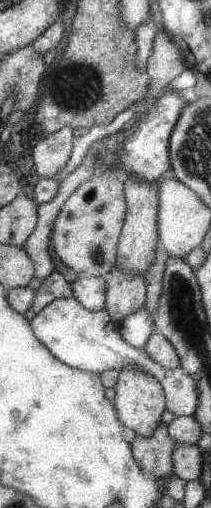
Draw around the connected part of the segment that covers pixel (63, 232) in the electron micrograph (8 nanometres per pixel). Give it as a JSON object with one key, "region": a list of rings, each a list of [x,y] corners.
{"region":[[[118,167],[114,169],[96,170],[84,183],[81,183],[64,201],[62,209],[56,215],[50,233],[51,249],[58,256],[58,259],[78,275],[86,277],[98,277],[109,271],[115,265],[116,243],[120,237],[120,229],[124,223],[125,195],[123,181],[126,173]]]}

